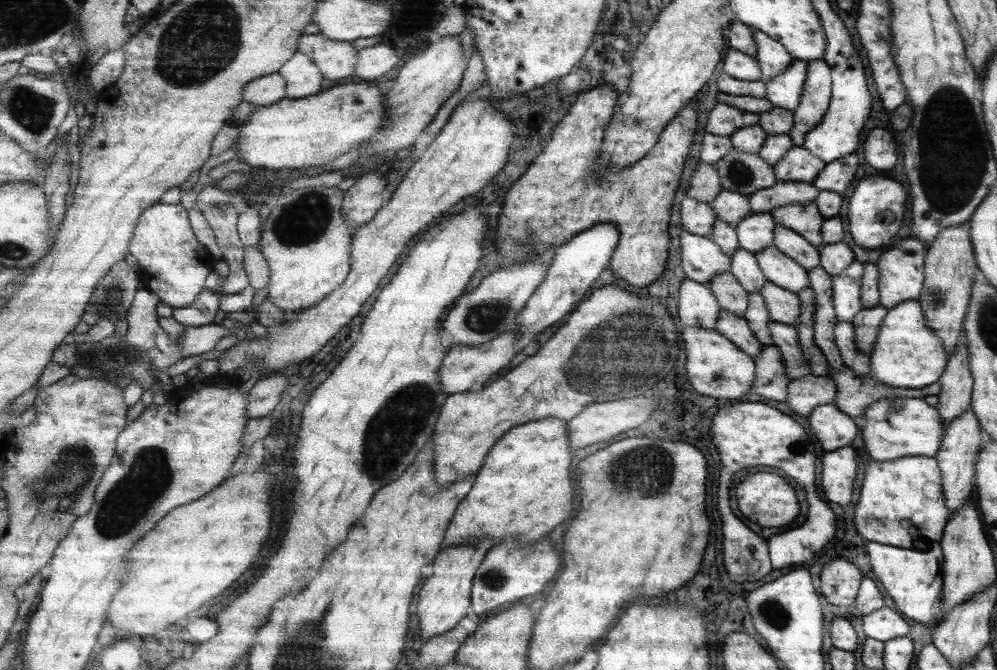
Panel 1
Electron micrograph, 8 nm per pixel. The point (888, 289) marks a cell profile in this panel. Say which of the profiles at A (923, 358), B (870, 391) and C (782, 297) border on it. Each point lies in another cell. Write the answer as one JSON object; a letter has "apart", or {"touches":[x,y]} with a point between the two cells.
{"A":{"touches":[901,301]},"B":"apart","C":"apart"}

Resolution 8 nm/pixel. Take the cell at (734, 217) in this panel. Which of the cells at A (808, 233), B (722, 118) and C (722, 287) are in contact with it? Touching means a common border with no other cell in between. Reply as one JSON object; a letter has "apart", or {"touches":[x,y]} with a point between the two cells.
{"A":"apart","B":"apart","C":"apart"}

